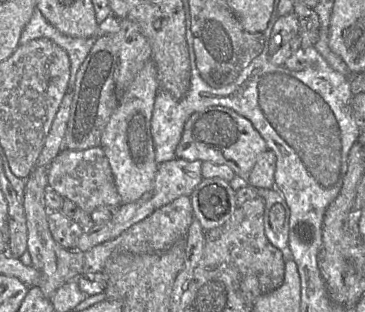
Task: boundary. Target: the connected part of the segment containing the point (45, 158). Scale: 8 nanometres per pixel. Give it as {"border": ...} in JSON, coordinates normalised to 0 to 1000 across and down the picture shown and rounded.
{"border":[[[189,295],[178,298],[123,449],[112,494],[96,522],[96,535],[132,538],[142,513],[173,478],[173,449],[192,372],[197,314],[200,301]]]}

